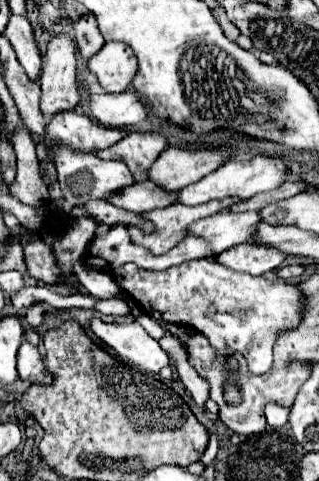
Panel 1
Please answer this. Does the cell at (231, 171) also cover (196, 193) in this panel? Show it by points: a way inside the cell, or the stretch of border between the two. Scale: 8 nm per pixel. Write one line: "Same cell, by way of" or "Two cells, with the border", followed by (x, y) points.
Same cell, by way of (214, 179)

